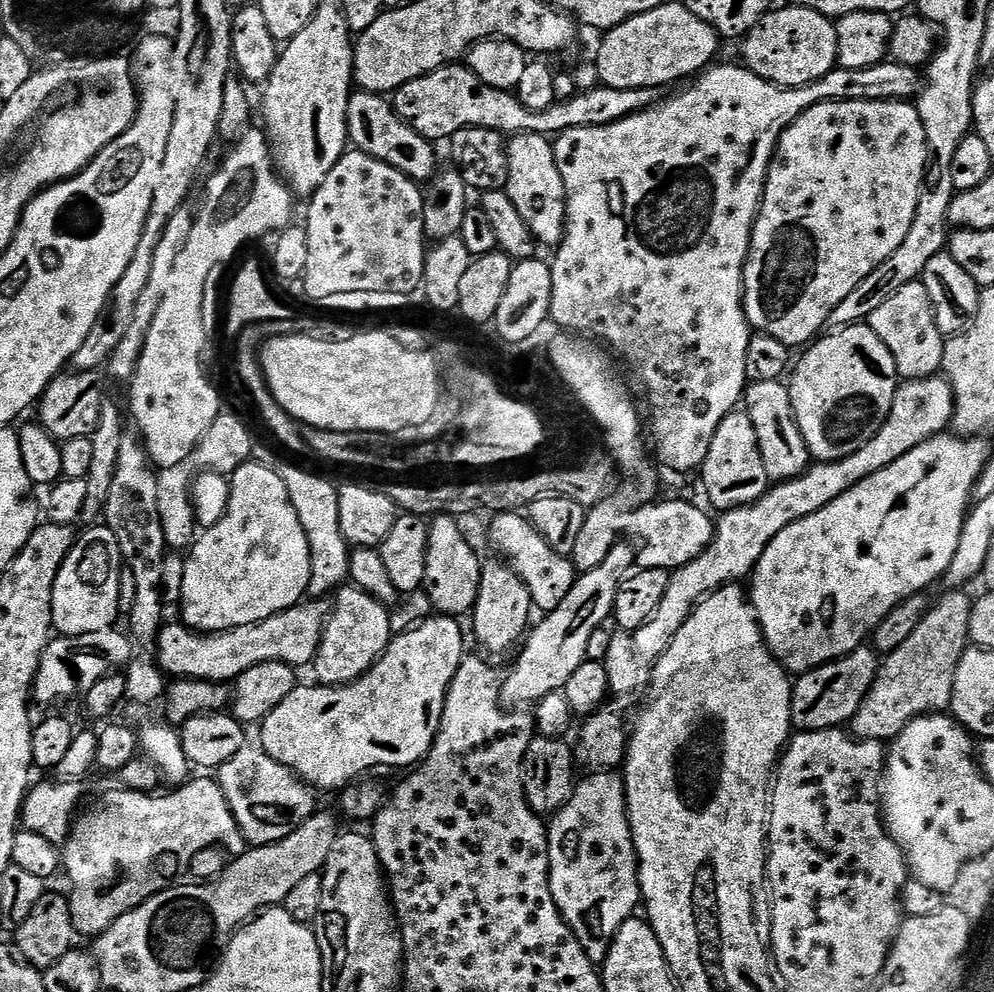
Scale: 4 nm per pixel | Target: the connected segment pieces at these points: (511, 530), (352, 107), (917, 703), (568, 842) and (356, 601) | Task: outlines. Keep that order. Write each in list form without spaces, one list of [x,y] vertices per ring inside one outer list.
[[[519,511],[501,512],[492,524],[492,540],[512,558],[511,563],[516,572],[523,577],[532,592],[532,603],[537,609],[551,610],[557,608],[570,594],[576,584],[578,571],[576,565],[565,553],[557,552],[544,540],[532,523]]]
[[[363,90],[353,91],[348,100],[348,134],[351,143],[359,151],[394,166],[402,174],[407,176],[414,174],[417,181],[431,182],[438,175],[437,145],[422,134],[418,134],[418,130],[414,130],[405,121],[396,112],[393,101],[387,95]]]
[[[962,590],[943,594],[918,624],[918,629],[883,659],[856,716],[856,722],[863,731],[858,730],[865,739],[894,740],[910,721],[951,707],[957,668],[970,644],[969,622],[973,601]]]
[[[596,770],[593,776],[577,783],[564,807],[551,817],[548,828],[550,854],[550,890],[564,920],[572,927],[588,951],[589,956],[600,958],[607,953],[609,942],[620,927],[633,919],[632,912],[642,904],[640,894],[640,862],[636,858],[636,842],[632,837],[632,824],[628,821],[628,798],[624,781],[612,770]]]
[[[344,586],[335,593],[336,605],[330,608],[330,617],[324,629],[324,639],[316,653],[315,679],[321,684],[349,684],[359,676],[372,671],[376,661],[384,655],[392,643],[394,629],[391,624],[392,613],[377,600],[371,592],[363,588]]]

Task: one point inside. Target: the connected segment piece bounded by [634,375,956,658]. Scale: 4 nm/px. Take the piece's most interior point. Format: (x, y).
(922, 409)

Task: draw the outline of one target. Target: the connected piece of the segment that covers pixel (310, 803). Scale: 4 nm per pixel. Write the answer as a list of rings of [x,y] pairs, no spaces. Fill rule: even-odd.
[[[246,746],[218,769],[218,781],[243,839],[252,846],[273,844],[302,826],[317,811],[313,789],[291,768],[279,764],[259,746]]]

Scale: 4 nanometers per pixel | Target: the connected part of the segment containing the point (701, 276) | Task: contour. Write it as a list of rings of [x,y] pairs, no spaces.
[[[891,58],[862,70],[837,66],[827,72],[822,79],[801,88],[783,88],[772,84],[739,63],[719,64],[699,73],[698,78],[687,85],[689,88],[685,92],[678,93],[673,100],[661,99],[660,103],[653,104],[651,108],[606,126],[571,128],[559,133],[554,140],[556,161],[558,170],[562,170],[569,211],[576,212],[580,206],[581,216],[576,220],[580,226],[572,224],[567,227],[564,243],[555,249],[556,261],[551,261],[550,264],[552,269],[550,316],[553,316],[562,327],[573,328],[581,337],[597,336],[598,339],[605,340],[618,355],[624,356],[625,362],[636,371],[637,378],[644,383],[644,388],[648,391],[648,404],[652,407],[652,428],[656,431],[657,442],[660,443],[660,456],[676,472],[703,469],[706,454],[710,454],[710,442],[714,442],[718,426],[739,405],[736,403],[742,400],[750,383],[748,347],[754,332],[749,325],[748,315],[744,312],[744,267],[748,264],[748,252],[752,249],[752,228],[755,227],[756,216],[760,213],[760,199],[764,196],[768,167],[776,155],[776,146],[782,134],[807,108],[822,104],[826,100],[911,101],[919,97],[922,87],[921,69],[898,64]]]

